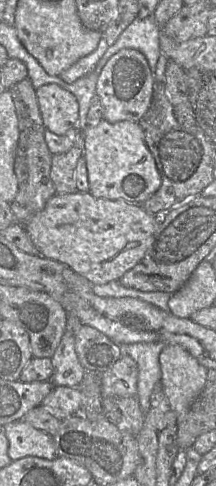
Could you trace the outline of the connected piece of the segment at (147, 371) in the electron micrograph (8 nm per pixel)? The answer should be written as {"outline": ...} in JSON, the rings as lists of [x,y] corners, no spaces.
{"outline":[[[162,342],[119,345],[122,355],[131,357],[138,367],[138,402],[145,413],[150,409],[154,389],[160,384],[159,355],[166,344]]]}

